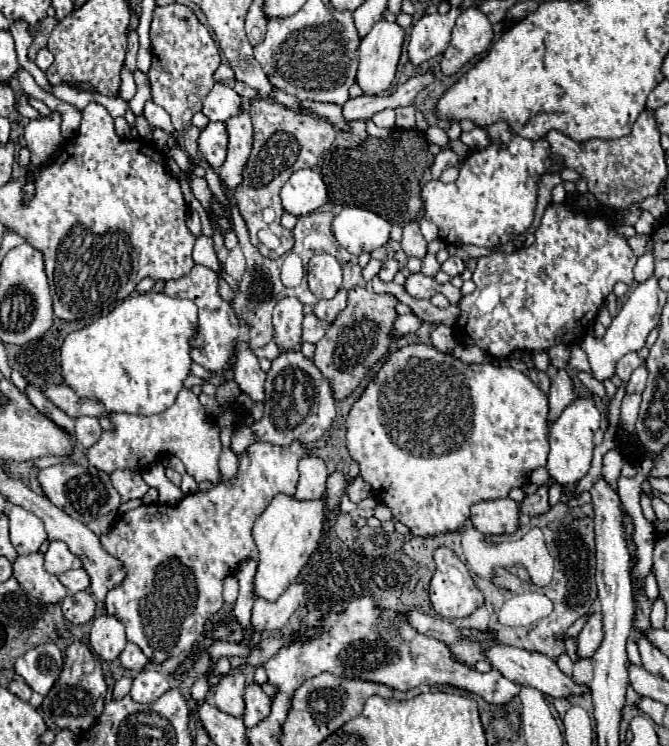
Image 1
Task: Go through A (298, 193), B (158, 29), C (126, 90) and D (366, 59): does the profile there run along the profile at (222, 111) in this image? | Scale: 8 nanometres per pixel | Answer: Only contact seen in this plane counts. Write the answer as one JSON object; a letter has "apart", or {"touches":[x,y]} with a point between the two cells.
{"A":"apart","B":{"touches":[206,95]},"C":"apart","D":"apart"}

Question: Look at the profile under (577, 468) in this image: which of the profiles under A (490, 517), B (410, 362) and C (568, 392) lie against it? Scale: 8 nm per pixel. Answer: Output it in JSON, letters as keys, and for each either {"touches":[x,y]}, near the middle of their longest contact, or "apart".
{"A":"apart","B":{"touches":[548,443]},"C":{"touches":[565,409]}}

